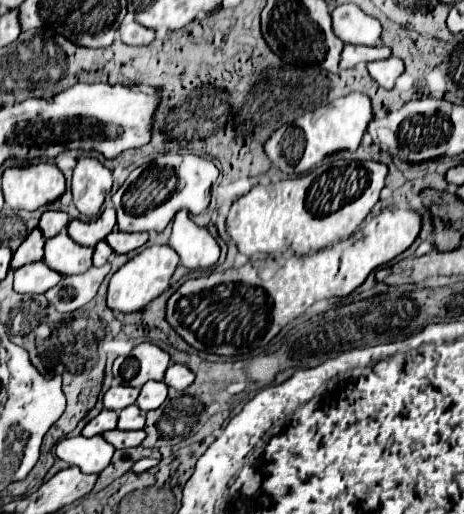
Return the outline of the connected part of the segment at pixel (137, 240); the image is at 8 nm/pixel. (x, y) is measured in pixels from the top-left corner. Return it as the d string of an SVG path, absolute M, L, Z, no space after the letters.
M113 230L105 240L117 254L127 254L147 242L147 232L121 232Z

